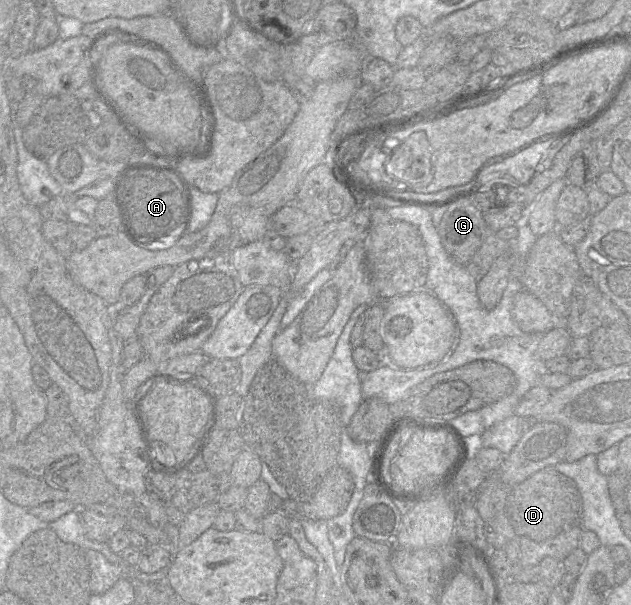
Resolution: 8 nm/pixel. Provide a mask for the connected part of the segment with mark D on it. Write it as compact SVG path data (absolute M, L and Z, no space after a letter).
M546 467L511 488L504 513L516 537L528 537L541 542L555 537L574 524L580 524L582 498L574 480L553 467Z

